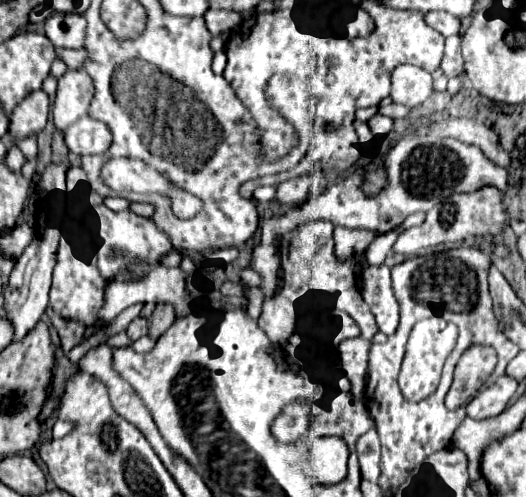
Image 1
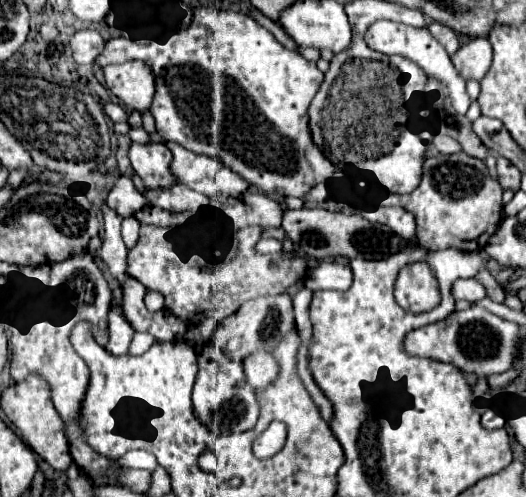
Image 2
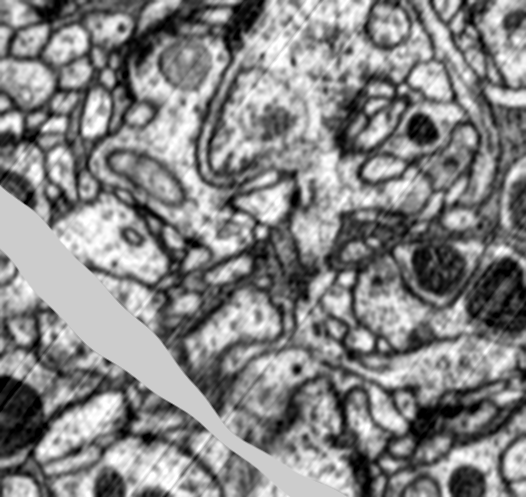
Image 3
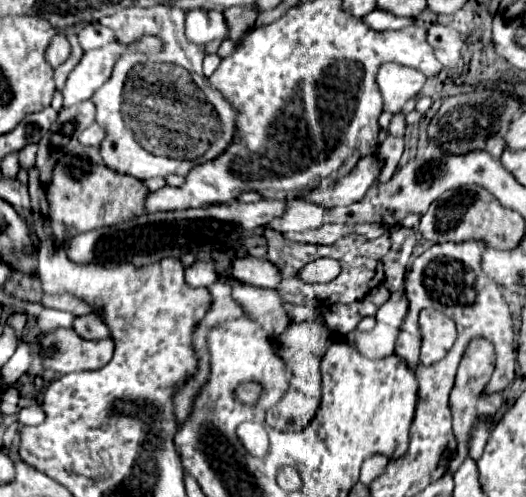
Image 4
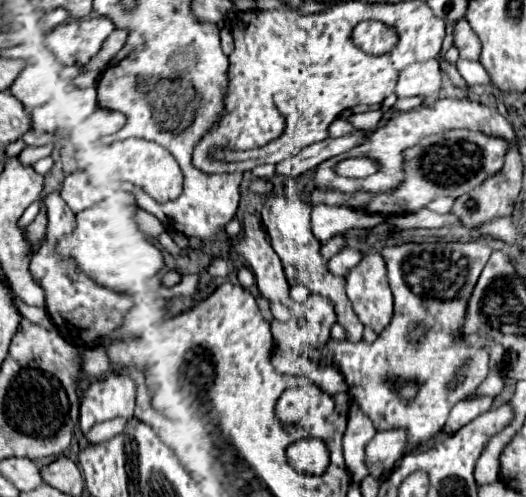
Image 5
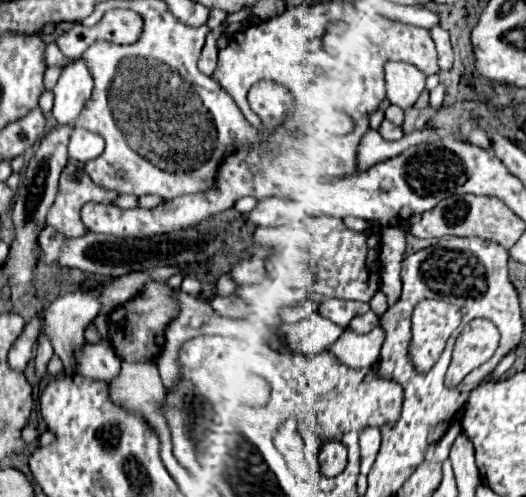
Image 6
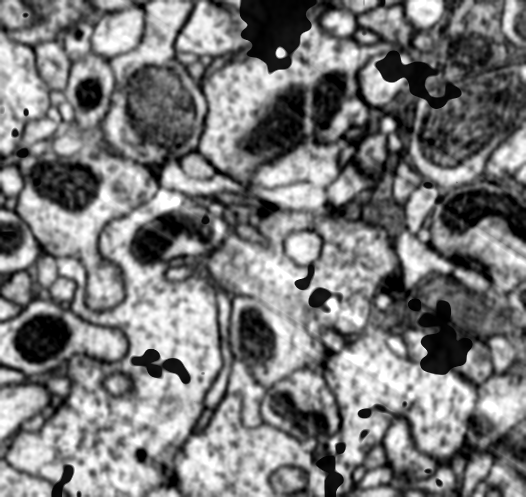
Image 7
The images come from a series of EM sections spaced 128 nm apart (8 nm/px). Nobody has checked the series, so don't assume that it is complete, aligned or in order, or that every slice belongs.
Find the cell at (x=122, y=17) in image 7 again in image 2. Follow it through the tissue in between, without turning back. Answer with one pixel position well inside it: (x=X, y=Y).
(x=414, y=43)

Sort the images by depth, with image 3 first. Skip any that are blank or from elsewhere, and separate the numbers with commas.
3, 5, 1, 6, 4, 2, 7

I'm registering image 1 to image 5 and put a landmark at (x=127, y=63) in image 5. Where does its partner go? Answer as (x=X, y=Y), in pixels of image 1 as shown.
(x=120, y=72)

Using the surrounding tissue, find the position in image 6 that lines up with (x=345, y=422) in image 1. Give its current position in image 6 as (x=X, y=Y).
(x=342, y=416)

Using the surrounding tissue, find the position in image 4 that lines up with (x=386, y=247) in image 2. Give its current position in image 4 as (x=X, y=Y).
(x=141, y=243)

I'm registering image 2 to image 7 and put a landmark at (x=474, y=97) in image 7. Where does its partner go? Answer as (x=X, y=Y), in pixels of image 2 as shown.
(x=51, y=97)

